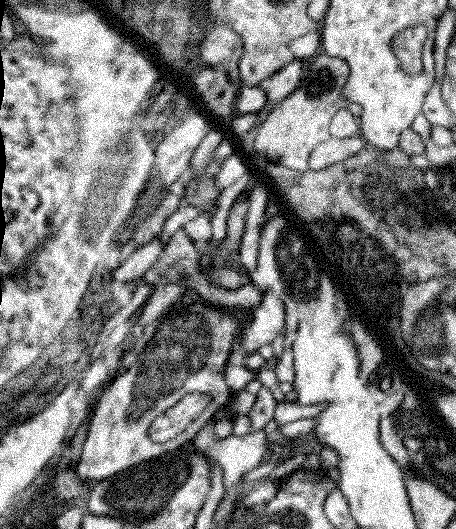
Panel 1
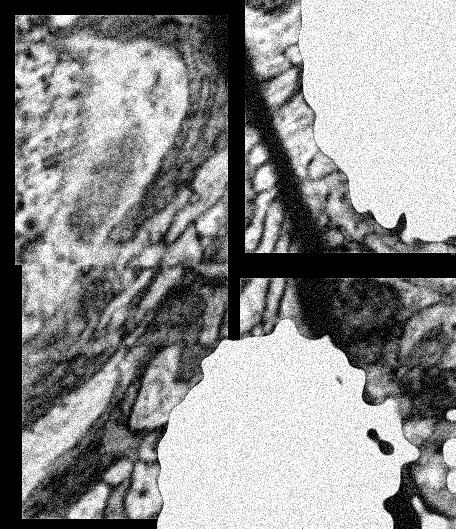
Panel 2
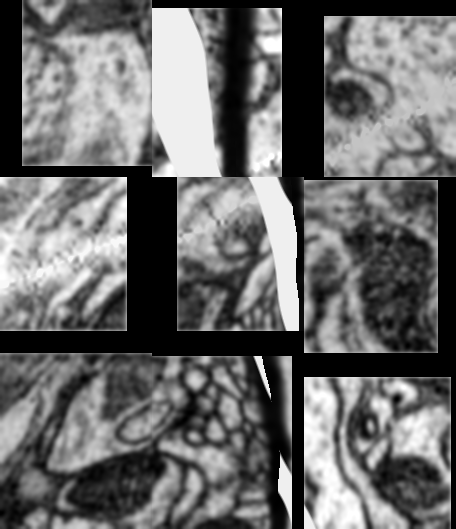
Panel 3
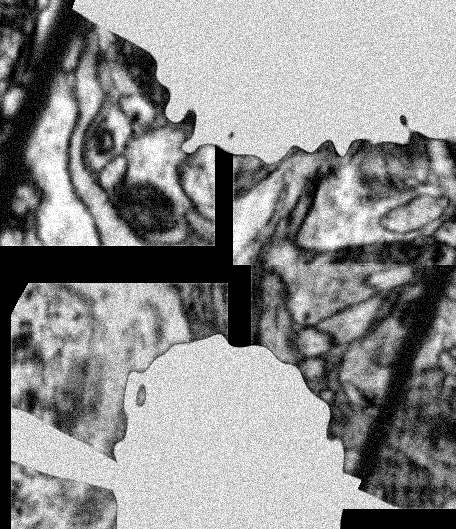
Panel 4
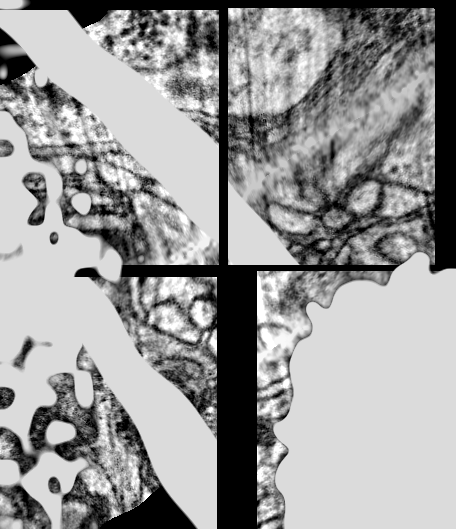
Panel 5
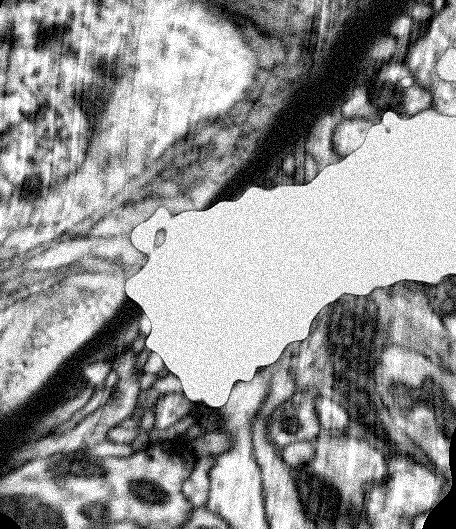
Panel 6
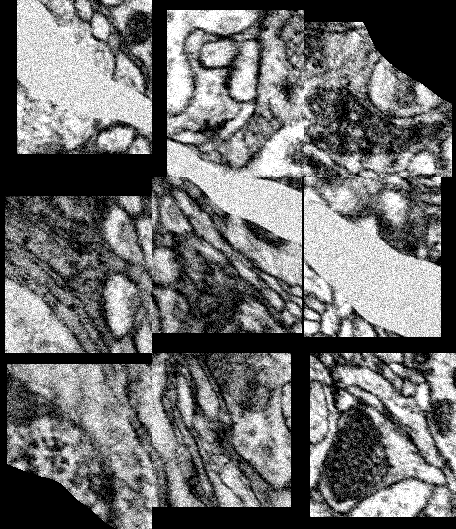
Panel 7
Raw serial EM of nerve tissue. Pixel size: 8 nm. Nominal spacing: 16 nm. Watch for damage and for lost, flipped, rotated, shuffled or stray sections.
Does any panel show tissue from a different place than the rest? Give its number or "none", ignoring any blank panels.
none

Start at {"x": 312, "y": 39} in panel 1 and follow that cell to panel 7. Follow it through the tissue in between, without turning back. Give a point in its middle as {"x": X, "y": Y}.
{"x": 101, "y": 27}

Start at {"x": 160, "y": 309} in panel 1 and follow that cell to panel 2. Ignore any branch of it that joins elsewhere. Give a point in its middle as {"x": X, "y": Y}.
{"x": 163, "y": 283}

